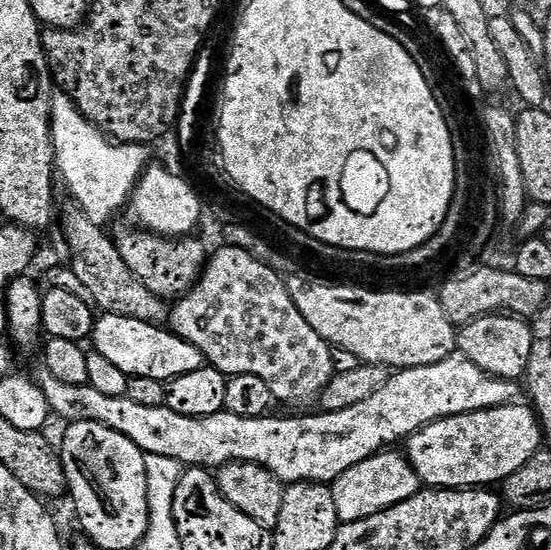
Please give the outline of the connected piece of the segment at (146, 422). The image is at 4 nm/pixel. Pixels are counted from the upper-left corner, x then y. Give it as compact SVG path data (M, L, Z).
M458 352L451 353L437 364L410 366L408 370L395 370L373 396L353 408L341 408L341 412L314 412L304 418L275 418L264 416L233 416L229 413L213 416L180 416L166 404L157 408L145 408L145 404L133 404L133 400L105 396L92 386L61 384L57 376L40 373L37 381L51 405L52 415L64 418L64 423L92 422L105 424L113 432L121 432L144 455L151 458L169 456L184 468L202 468L214 471L230 462L248 462L264 466L284 484L292 482L332 483L353 464L369 460L369 456L386 451L394 442L404 440L442 418L471 414L475 410L488 410L498 406L510 406L521 394L518 381L490 378L473 360Z

